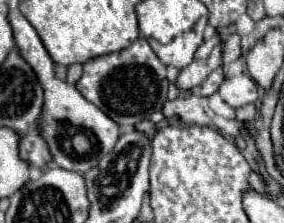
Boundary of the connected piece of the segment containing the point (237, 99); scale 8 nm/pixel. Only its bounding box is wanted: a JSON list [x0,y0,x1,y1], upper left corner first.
[218,74,258,108]

